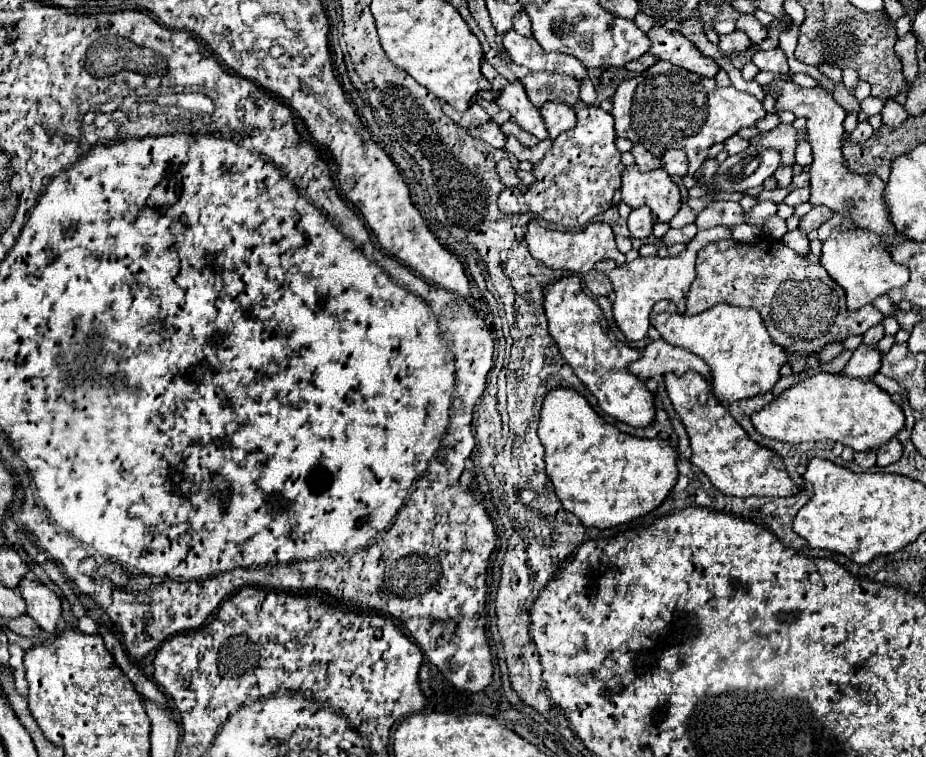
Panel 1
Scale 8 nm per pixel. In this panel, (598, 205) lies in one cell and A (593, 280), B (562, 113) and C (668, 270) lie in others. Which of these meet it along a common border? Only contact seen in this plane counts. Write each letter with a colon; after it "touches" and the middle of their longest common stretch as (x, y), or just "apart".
A: touches (586, 224)
B: touches (571, 128)
C: apart

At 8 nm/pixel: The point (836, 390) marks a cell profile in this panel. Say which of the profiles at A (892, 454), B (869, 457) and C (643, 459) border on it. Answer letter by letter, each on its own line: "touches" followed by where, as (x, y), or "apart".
A: touches (887, 442)
B: touches (866, 449)
C: apart

